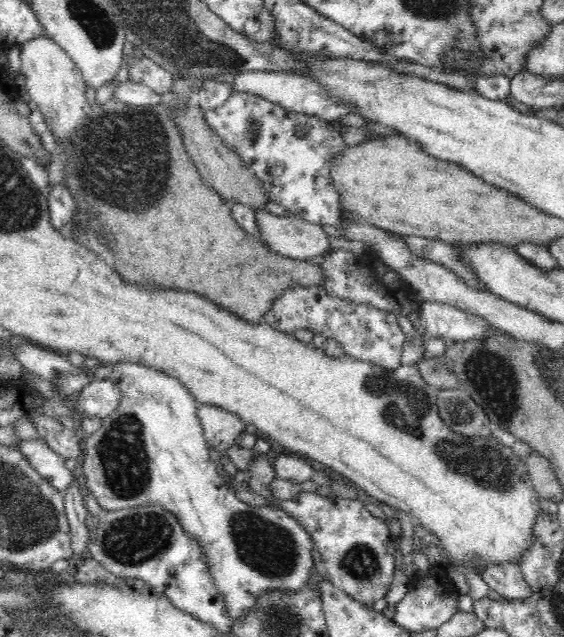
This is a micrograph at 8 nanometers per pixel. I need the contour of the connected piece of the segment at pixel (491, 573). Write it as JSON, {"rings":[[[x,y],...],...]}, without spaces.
{"rings":[[[507,561],[494,566],[489,563],[485,570],[479,571],[479,576],[495,592],[509,600],[531,598],[531,588],[523,581],[523,574],[515,561]]]}

